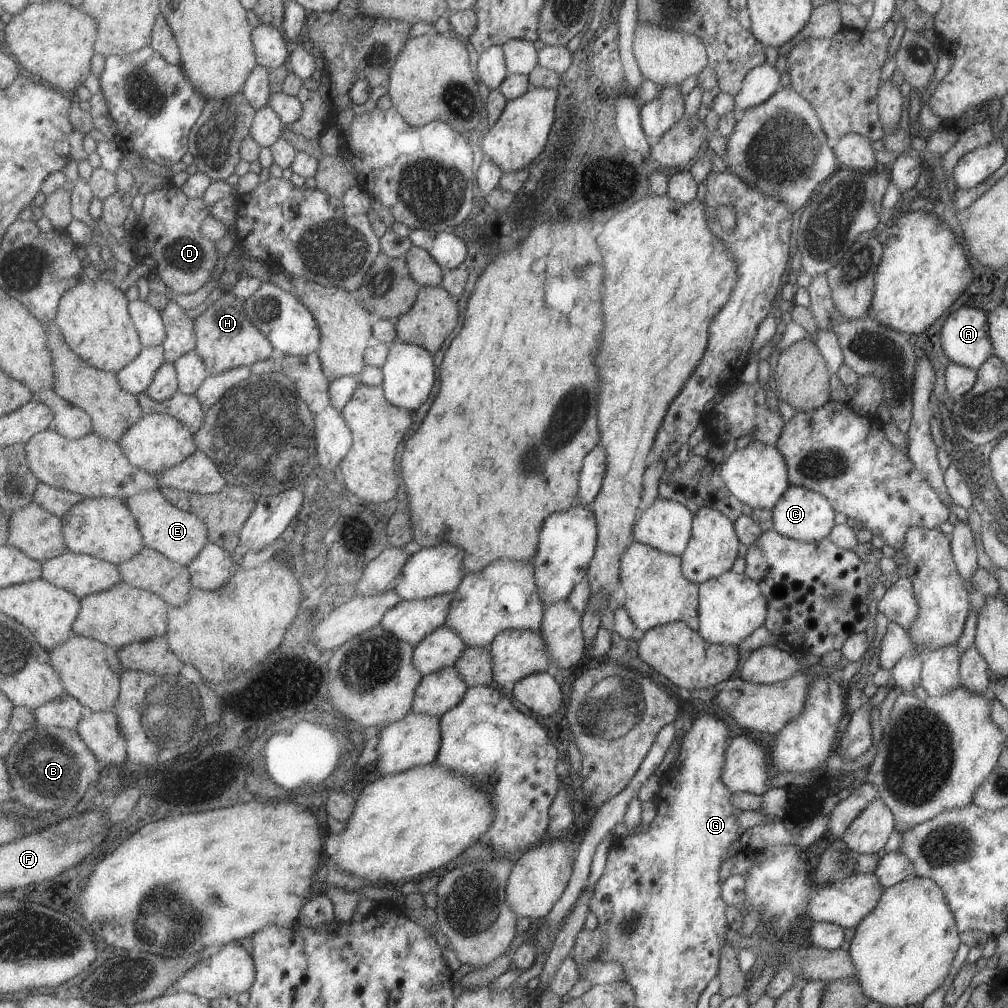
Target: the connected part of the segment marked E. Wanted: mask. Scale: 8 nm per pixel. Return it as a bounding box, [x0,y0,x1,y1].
[127,489,213,566]

